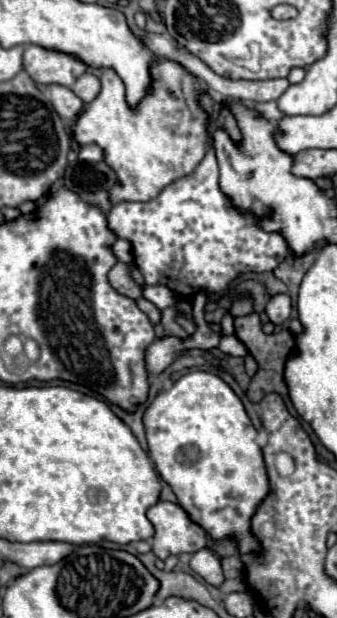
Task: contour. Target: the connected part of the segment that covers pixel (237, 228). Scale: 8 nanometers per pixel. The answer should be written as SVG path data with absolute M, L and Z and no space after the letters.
M208 145L204 161L188 177L170 183L156 199L146 203L118 203L108 215L108 227L118 239L132 243L134 263L144 275L146 285L164 285L178 299L188 299L194 293L206 291L208 295L218 295L228 289L228 285L238 277L238 273L250 269L254 273L274 271L278 257L288 253L286 239L280 233L264 233L252 215L238 213L218 185L218 165L212 145Z

